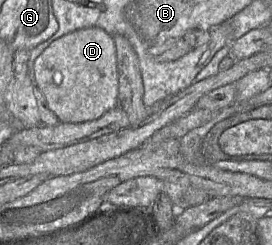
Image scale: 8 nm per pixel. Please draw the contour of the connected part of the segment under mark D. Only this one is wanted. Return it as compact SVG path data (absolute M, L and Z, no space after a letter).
M100 27L76 30L53 41L35 60L33 65L34 86L45 97L48 107L60 122L82 123L101 117L119 105L118 69L113 37Z

